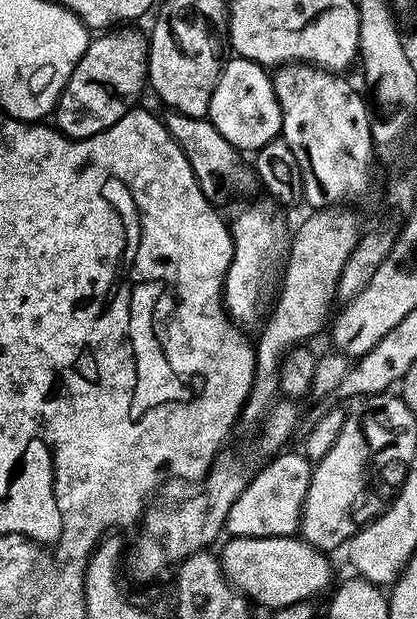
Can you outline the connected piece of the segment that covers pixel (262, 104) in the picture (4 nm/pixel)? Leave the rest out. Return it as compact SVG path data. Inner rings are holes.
M232 56L224 63L224 69L220 72L220 79L214 88L214 96L210 96L209 120L230 140L230 144L241 152L255 152L263 148L267 142L277 141L282 124L282 112L278 104L278 96L272 87L272 74L265 67L258 65L239 56Z

